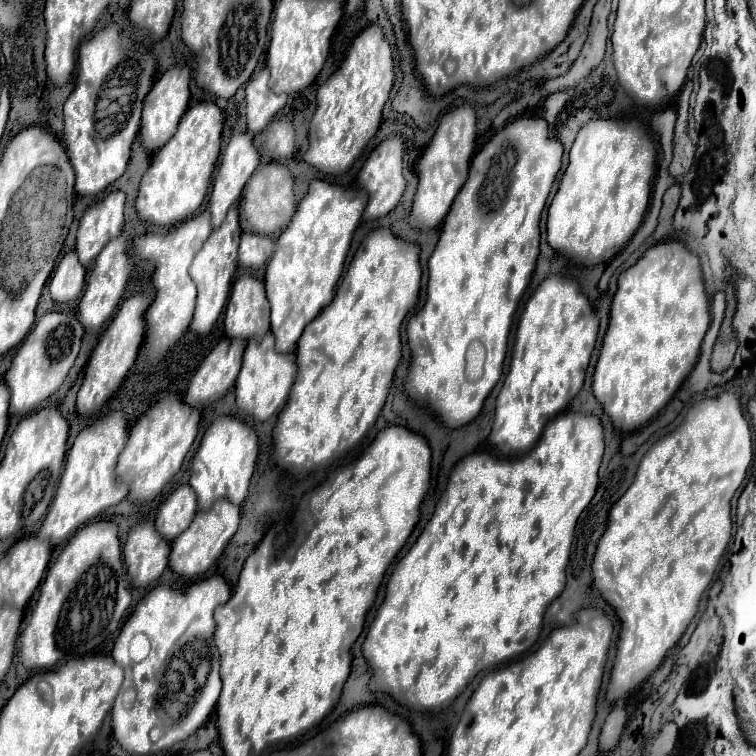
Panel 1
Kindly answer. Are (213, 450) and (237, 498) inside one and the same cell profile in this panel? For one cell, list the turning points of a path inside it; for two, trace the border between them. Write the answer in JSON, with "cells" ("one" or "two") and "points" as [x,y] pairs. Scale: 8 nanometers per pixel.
{"cells":"one","points":[[223,463]]}

